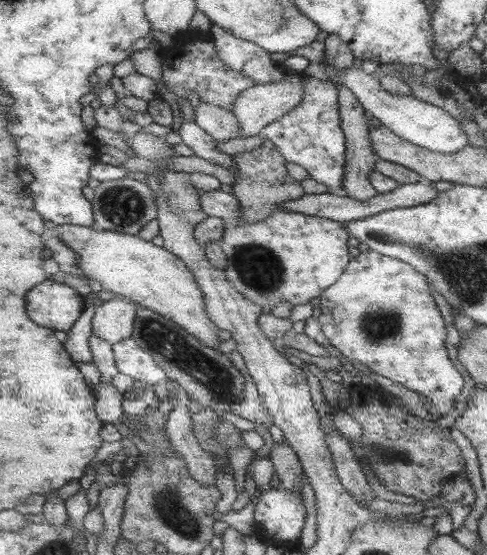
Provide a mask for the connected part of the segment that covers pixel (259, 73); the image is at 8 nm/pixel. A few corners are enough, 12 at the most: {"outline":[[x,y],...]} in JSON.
{"outline":[[211,24],[220,59],[255,84],[292,74],[264,48]]}

